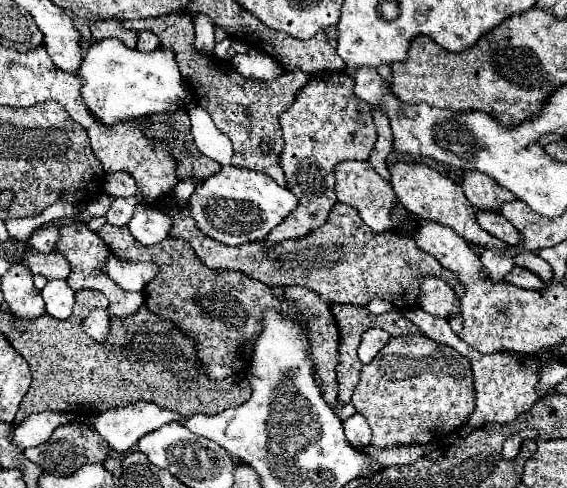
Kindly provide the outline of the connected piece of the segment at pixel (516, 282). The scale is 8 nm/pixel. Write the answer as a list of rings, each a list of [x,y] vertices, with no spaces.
[[[515,266],[507,274],[505,280],[509,284],[513,284],[513,286],[521,286],[521,288],[527,288],[527,290],[541,290],[541,288],[545,288],[545,284],[543,284],[543,280],[539,276],[535,276],[533,272],[529,272],[525,268],[519,268],[519,266]]]

